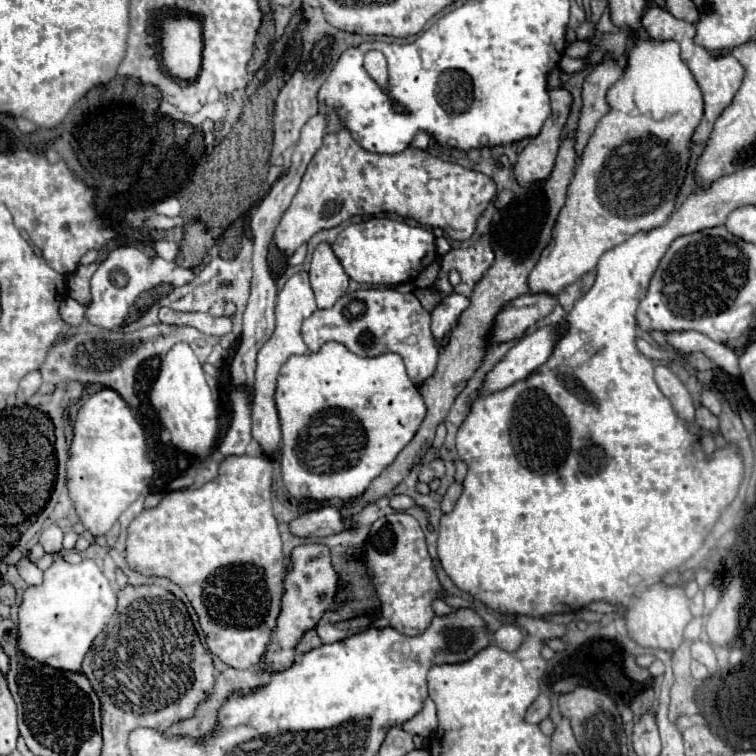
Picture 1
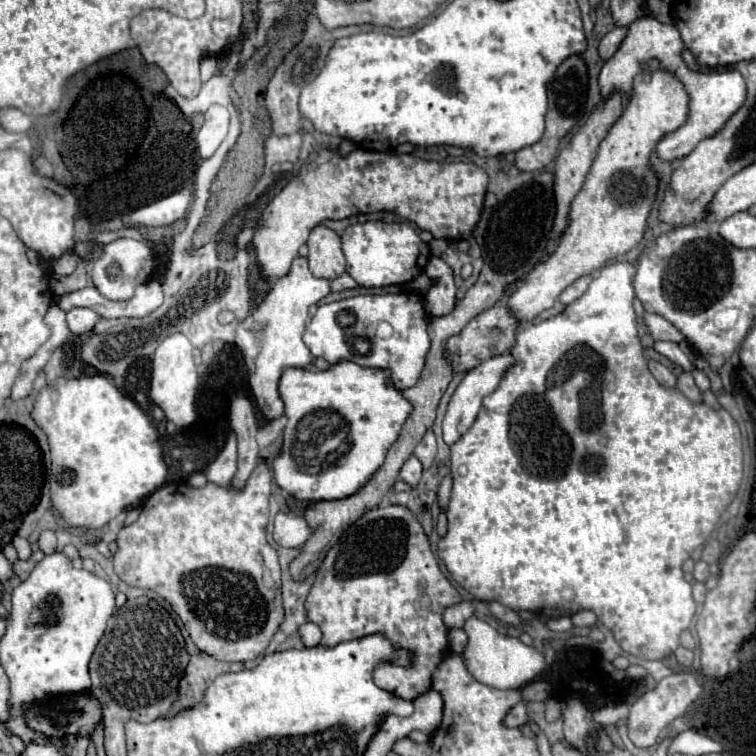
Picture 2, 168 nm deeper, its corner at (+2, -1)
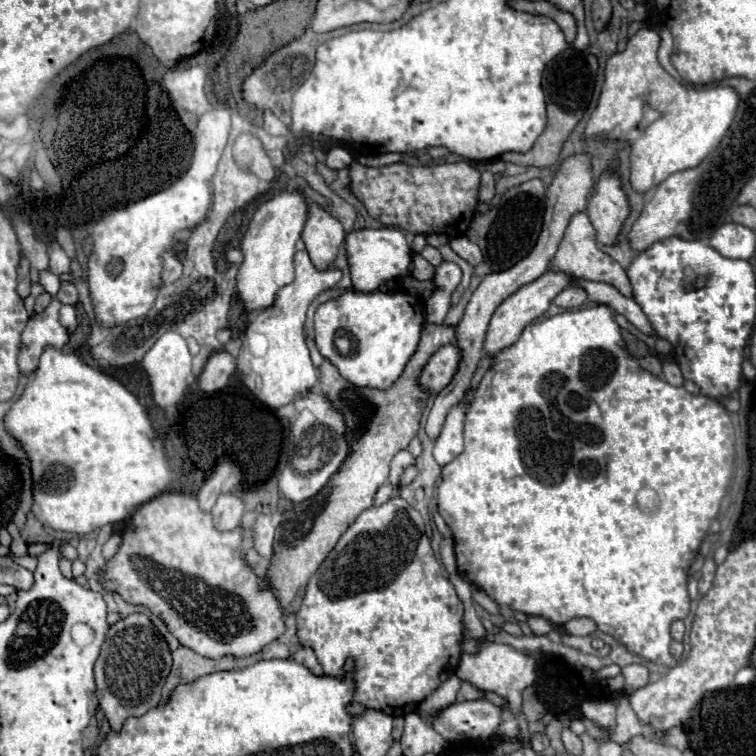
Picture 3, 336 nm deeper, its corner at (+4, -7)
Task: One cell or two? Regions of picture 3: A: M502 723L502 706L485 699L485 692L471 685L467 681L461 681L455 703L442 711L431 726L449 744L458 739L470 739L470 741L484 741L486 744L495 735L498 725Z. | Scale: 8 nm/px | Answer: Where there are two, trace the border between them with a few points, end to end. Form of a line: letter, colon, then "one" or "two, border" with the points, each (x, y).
A: two, border (484, 699), (477, 698), (475, 700), (464, 700), (455, 703)

